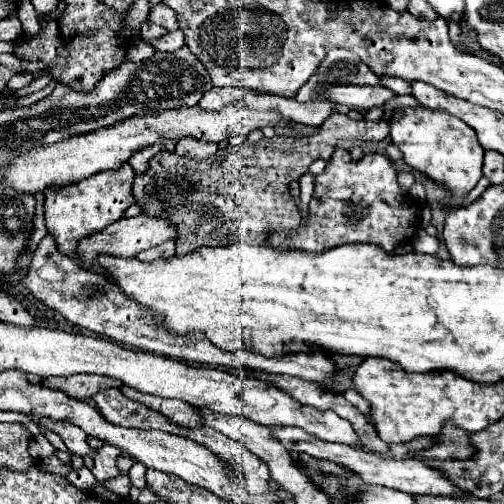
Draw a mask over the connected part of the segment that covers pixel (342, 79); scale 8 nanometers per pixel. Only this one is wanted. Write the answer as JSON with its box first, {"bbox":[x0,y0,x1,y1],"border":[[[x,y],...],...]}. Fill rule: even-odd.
{"bbox":[297,48,379,102],"border":[[[335,48],[329,50],[327,56],[321,62],[321,68],[313,72],[313,76],[303,84],[303,88],[297,92],[297,102],[327,102],[325,90],[333,88],[335,84],[379,84],[379,76],[375,72],[369,72],[369,66],[361,62],[355,54]]]}

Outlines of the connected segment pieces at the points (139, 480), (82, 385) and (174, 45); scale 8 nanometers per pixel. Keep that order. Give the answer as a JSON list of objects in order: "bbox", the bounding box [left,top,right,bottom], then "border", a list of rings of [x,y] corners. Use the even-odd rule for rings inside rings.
[{"bbox":[129,464,147,488],"border":[[[133,464],[131,466],[131,470],[129,470],[129,476],[131,476],[131,482],[133,482],[133,486],[137,486],[137,488],[147,488],[147,480],[145,480],[145,466],[143,464]]]},{"bbox":[43,374,117,400],"border":[[[77,374],[77,376],[47,376],[43,378],[43,384],[61,390],[77,400],[93,400],[93,396],[103,388],[103,384],[117,384],[117,380],[109,380],[105,376],[93,376],[93,374]]]},{"bbox":[149,30,185,52],"border":[[[182,30],[170,31],[163,38],[149,42],[156,51],[175,52],[185,45],[185,36]]]}]

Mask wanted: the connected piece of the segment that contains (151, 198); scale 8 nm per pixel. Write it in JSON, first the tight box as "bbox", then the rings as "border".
{"bbox":[133,112,389,256],"border":[[[335,112],[323,122],[323,126],[319,126],[309,136],[273,136],[273,138],[261,138],[257,144],[249,144],[249,142],[243,142],[239,146],[229,144],[227,148],[217,150],[217,154],[211,154],[207,160],[191,160],[175,152],[161,150],[149,160],[147,172],[135,176],[133,196],[135,202],[143,208],[145,216],[165,218],[177,228],[177,242],[175,242],[177,256],[185,256],[201,246],[229,246],[237,242],[265,244],[263,234],[271,226],[295,228],[301,222],[301,214],[287,188],[289,182],[299,180],[301,174],[309,170],[313,160],[317,158],[329,160],[337,142],[359,144],[359,142],[383,140],[387,136],[389,136],[387,122],[365,122],[365,120],[355,120],[349,114]]]}

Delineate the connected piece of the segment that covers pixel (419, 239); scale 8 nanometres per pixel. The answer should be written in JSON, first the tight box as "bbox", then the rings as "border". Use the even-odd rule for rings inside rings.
{"bbox":[413,230,439,254],"border":[[[419,230],[415,240],[413,240],[413,248],[417,252],[423,252],[423,254],[435,254],[439,248],[439,242],[437,242],[437,238],[429,236],[425,230]]]}

